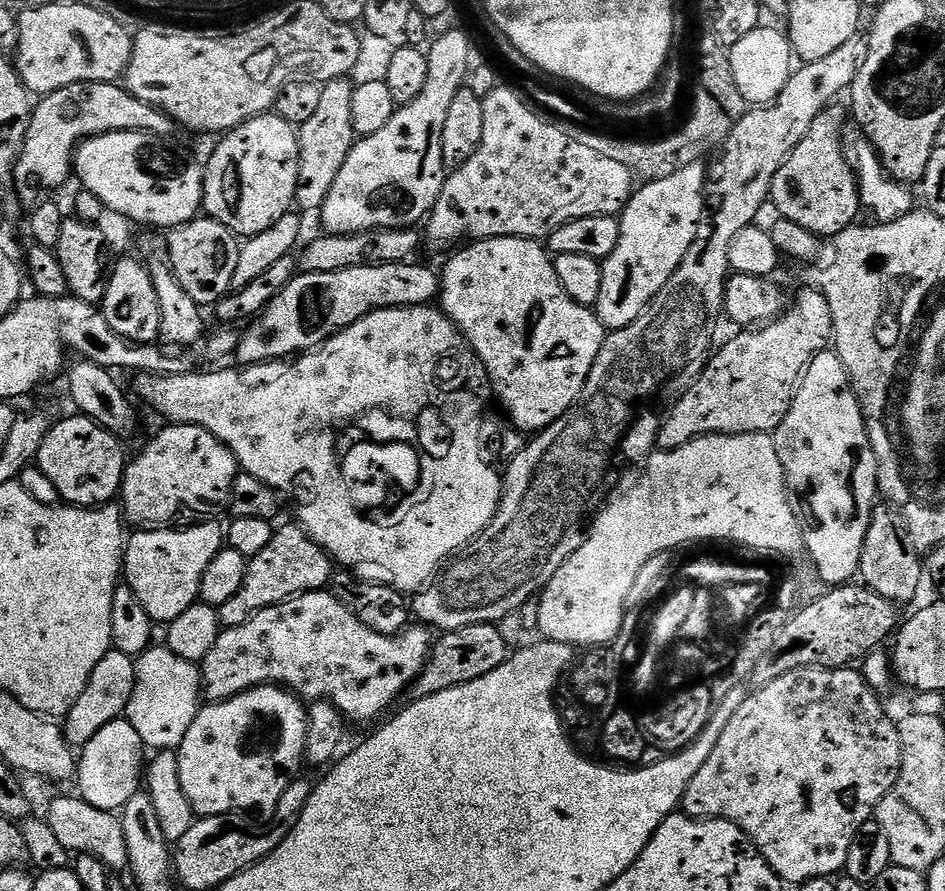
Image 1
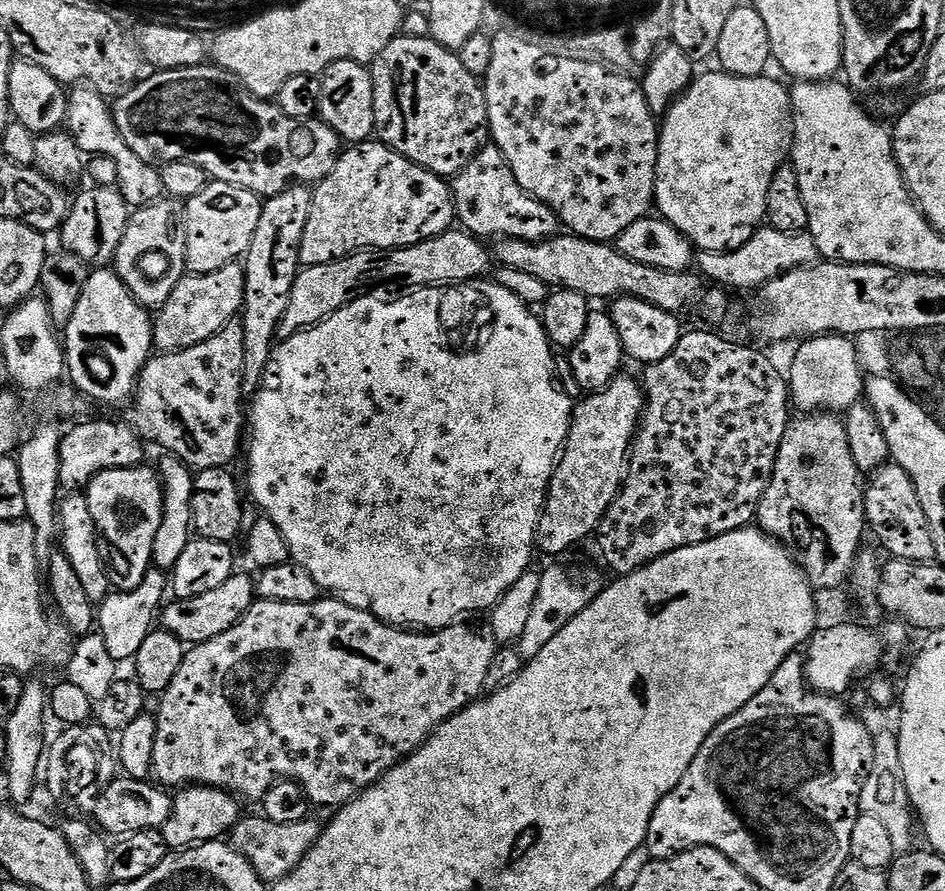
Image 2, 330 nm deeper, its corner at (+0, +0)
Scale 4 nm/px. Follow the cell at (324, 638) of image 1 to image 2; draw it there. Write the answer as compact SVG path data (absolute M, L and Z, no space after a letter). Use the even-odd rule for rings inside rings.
M321 598L312 604L257 599L252 609L234 627L226 630L226 634L218 634L218 638L210 638L210 642L189 647L185 651L182 666L178 666L178 674L174 674L174 682L170 682L168 689L159 693L160 709L155 709L154 712L156 737L152 776L168 790L176 790L181 786L223 788L245 801L248 799L256 802L263 801L265 794L277 784L278 778L287 778L296 781L304 789L305 797L313 805L321 804L329 810L341 808L355 796L361 796L371 784L379 782L399 760L419 748L439 724L461 712L467 704L480 699L484 692L486 674L489 673L490 664L498 649L485 633L484 636L467 628L464 622L439 630L405 630L400 626L385 624L371 612L355 608L353 604L345 604L339 598Z

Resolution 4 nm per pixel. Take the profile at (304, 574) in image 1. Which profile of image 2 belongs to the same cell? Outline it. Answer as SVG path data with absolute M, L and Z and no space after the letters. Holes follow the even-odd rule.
M233 574L230 578L226 578L226 582L222 582L222 586L218 586L218 590L209 590L207 594L198 594L198 598L173 599L172 604L165 603L162 608L162 618L164 614L162 628L163 631L174 634L174 638L178 638L186 646L210 642L210 638L218 638L218 634L226 634L226 630L234 627L252 609L252 605L256 603L257 599L255 579L251 575L248 577Z

